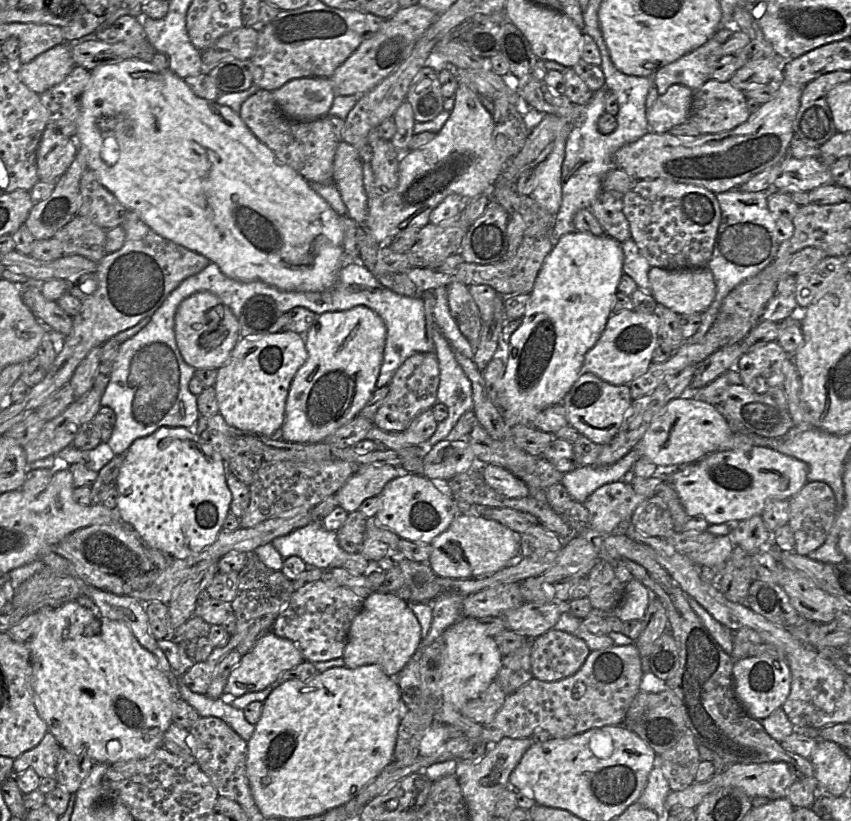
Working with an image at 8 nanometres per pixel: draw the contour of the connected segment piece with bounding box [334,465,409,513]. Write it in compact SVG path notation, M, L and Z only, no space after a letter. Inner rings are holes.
M357 466L357 471L334 494L338 506L347 513L358 511L364 500L379 496L385 485L391 480L409 474L400 466Z

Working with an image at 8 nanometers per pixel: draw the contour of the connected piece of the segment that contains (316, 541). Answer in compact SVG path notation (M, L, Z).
M310 523L271 543L283 559L300 557L306 564L329 570L343 567L350 557L338 544L336 532L325 530L321 523Z

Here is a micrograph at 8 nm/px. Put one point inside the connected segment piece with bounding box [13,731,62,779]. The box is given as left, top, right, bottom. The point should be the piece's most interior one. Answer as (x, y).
(43, 758)

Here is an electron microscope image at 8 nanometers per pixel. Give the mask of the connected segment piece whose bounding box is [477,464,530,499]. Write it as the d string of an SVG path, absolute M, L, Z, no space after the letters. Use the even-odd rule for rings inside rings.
M494 464L477 466L481 466L485 482L499 494L510 499L529 497L528 486L505 468Z

